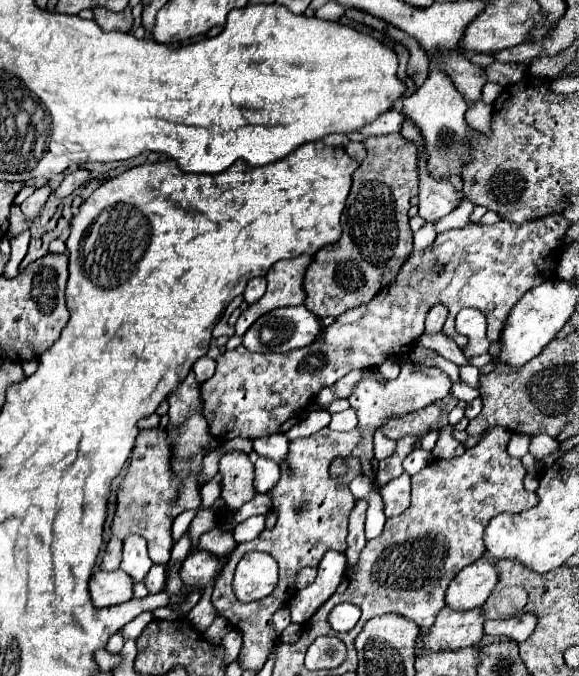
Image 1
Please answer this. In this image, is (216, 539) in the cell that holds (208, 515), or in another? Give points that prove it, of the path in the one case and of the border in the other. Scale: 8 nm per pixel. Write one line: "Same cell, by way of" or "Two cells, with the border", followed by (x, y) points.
Two cells, with the border (197, 550), (201, 535), (204, 533), (208, 533), (209, 530), (212, 530), (213, 528), (219, 526)

